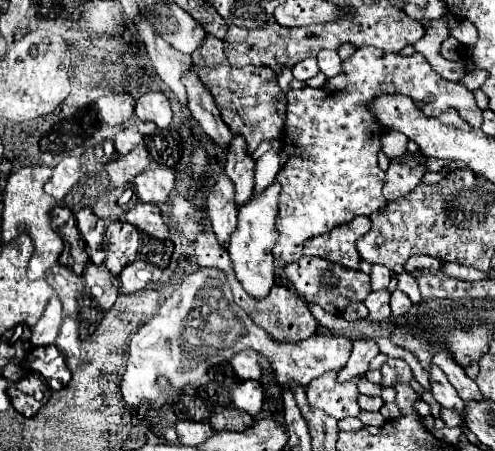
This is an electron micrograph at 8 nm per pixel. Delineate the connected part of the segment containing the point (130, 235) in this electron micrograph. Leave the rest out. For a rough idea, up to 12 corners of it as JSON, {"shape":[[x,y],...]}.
{"shape":[[126,221],[106,229],[104,265],[120,271],[138,257],[140,233]]}

